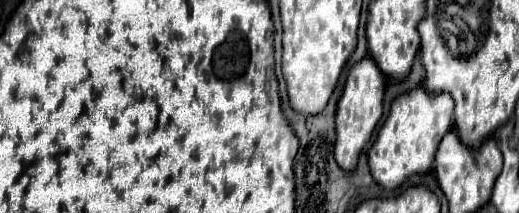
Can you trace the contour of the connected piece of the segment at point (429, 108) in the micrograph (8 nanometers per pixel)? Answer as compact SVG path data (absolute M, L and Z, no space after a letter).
M422 85L394 99L390 115L380 127L376 141L368 151L368 165L374 181L384 189L396 189L410 175L432 169L438 143L442 141L444 133L452 127L452 113L454 101L450 99L448 93L430 95L424 91Z

